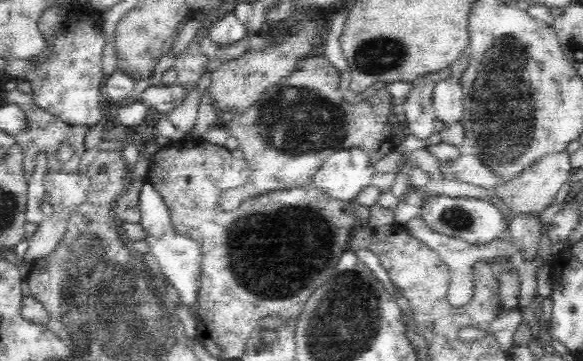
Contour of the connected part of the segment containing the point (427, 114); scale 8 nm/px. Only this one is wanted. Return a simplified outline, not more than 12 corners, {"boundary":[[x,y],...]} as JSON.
{"boundary":[[449,66],[412,80],[403,102],[411,134],[429,140],[436,116],[432,92]]}

